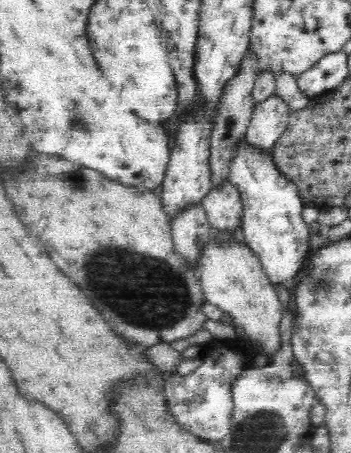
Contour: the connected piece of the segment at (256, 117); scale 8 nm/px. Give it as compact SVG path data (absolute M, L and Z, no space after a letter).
M275 92L266 100L256 103L248 122L245 139L252 146L271 152L274 142L282 136L292 110Z

